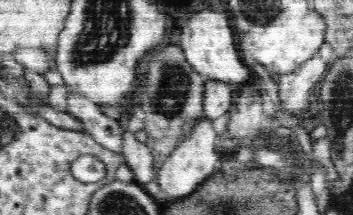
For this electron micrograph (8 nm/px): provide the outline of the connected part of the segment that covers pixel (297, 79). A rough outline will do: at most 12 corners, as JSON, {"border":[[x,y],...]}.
{"border":[[319,52],[278,78],[284,114],[300,121],[330,62]]}

